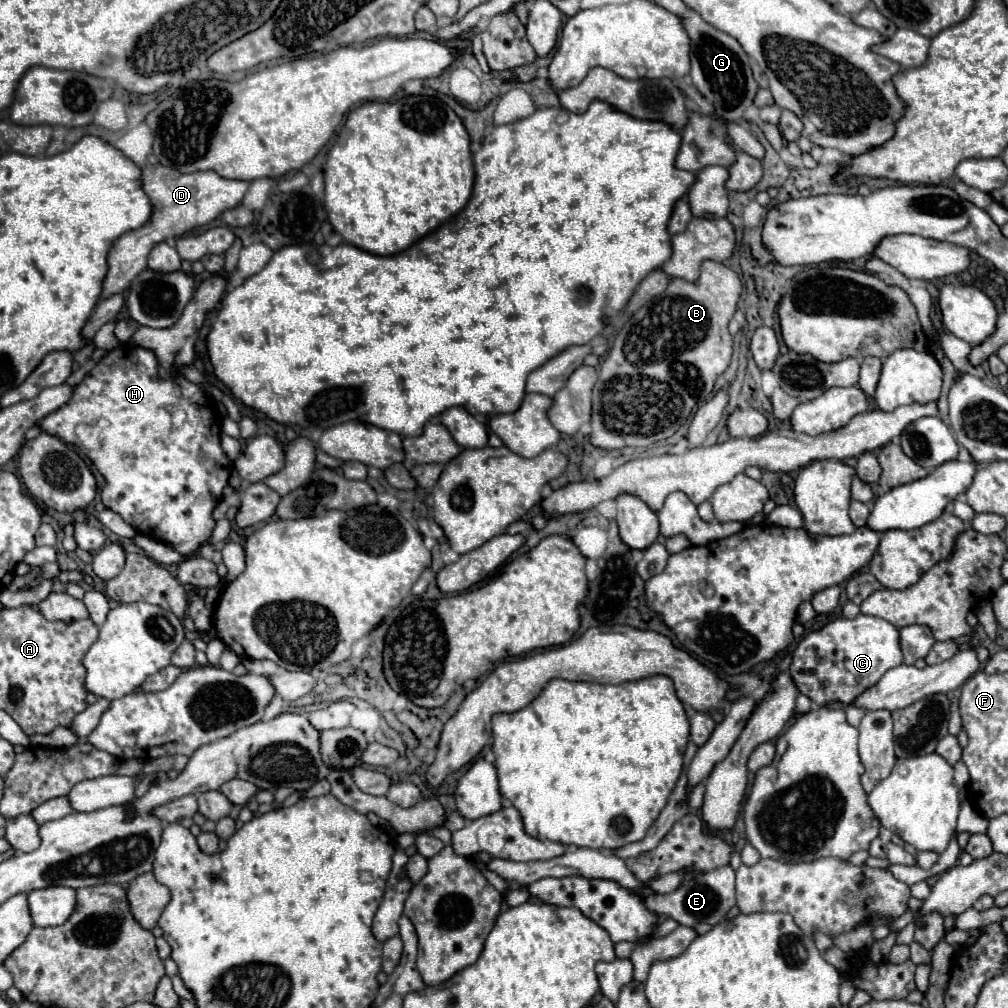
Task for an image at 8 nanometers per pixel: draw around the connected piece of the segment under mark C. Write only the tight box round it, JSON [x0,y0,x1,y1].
[790,614,904,706]

